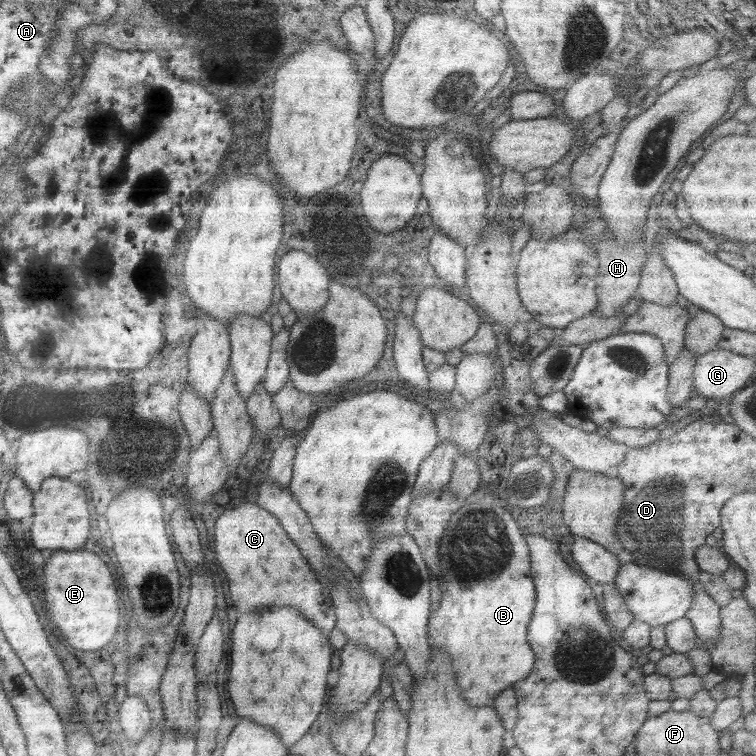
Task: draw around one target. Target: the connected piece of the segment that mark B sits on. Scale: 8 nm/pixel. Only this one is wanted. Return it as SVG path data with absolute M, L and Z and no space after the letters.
M489 498L487 502L479 500L475 503L464 502L461 504L460 508L451 514L449 518L449 526L445 530L445 534L441 536L437 544L437 557L439 557L439 562L437 562L437 570L445 570L443 572L443 586L445 590L441 592L441 598L437 602L437 608L433 614L429 614L429 618L426 624L426 637L427 644L429 648L443 648L447 654L449 654L449 665L453 669L453 677L455 677L455 682L460 690L460 696L466 701L468 706L492 706L493 698L495 694L505 690L509 684L525 678L531 669L533 668L533 652L529 650L527 642L525 642L525 626L529 622L529 616L531 616L531 608L533 608L533 602L535 602L535 590L533 590L533 582L531 582L530 570L529 570L529 550L527 550L527 544L525 544L524 535L522 528L515 526L513 522L513 513L501 507L500 505L489 504Z

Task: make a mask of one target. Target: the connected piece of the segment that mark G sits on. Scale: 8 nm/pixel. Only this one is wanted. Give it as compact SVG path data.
M725 349L707 351L694 360L692 386L694 395L725 402L734 392L754 379L752 358Z

